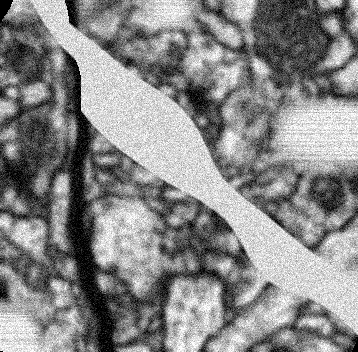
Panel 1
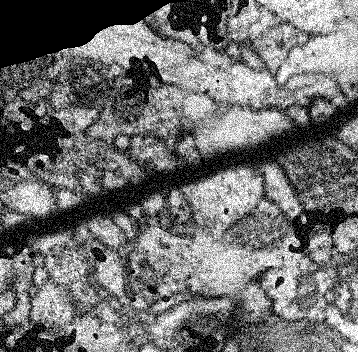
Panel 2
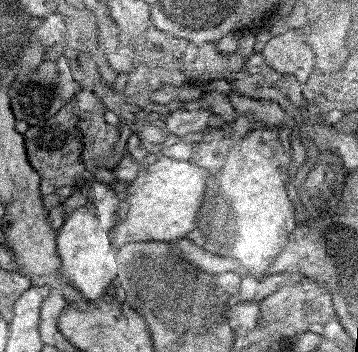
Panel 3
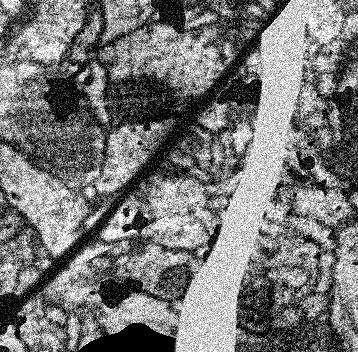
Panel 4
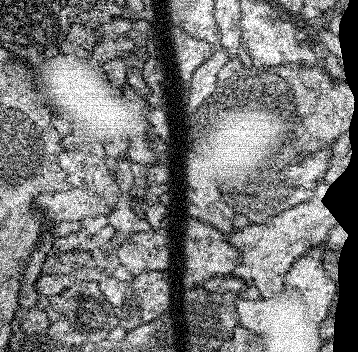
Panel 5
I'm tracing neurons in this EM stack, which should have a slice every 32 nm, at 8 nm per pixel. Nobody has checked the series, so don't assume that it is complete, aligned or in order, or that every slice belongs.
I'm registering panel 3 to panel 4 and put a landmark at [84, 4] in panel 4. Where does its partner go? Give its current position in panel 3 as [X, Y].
[300, 293]

